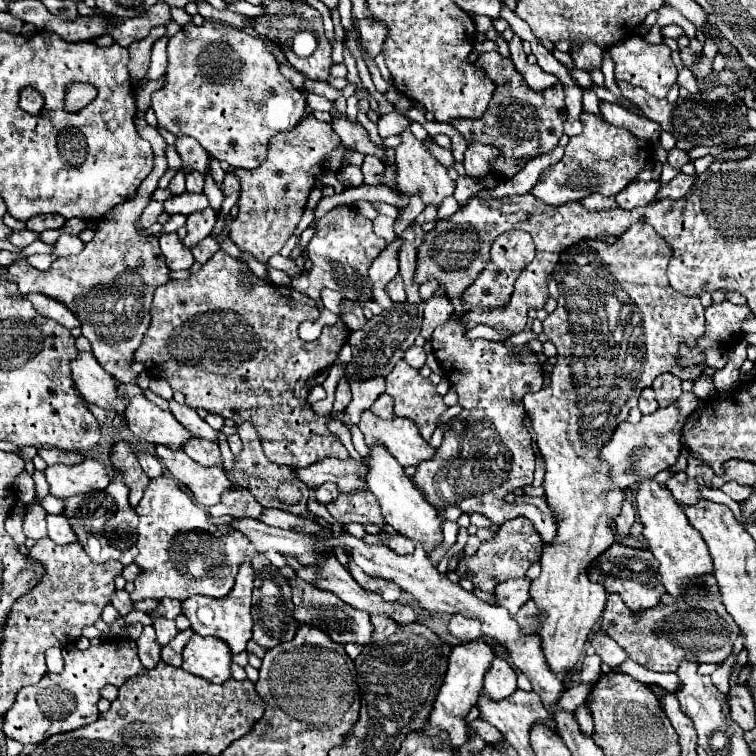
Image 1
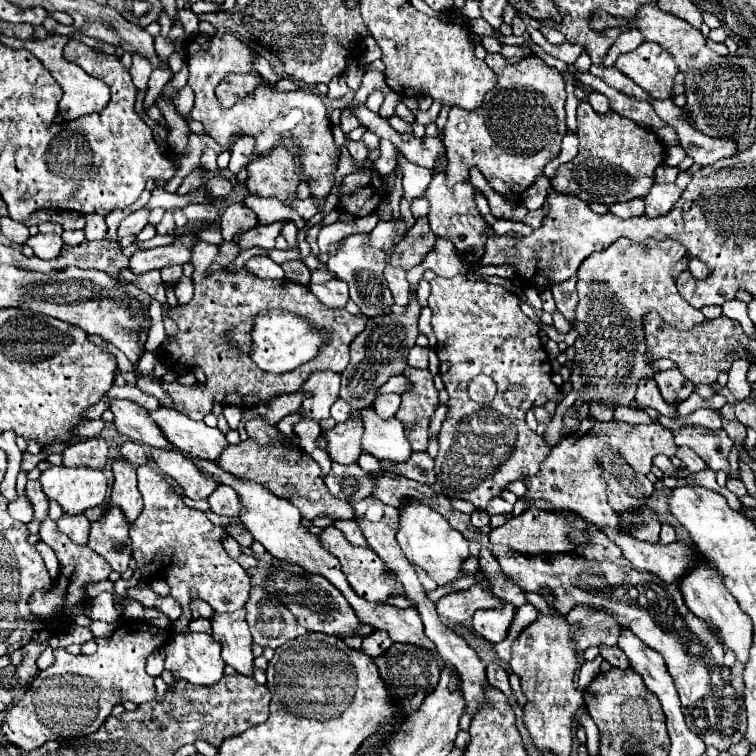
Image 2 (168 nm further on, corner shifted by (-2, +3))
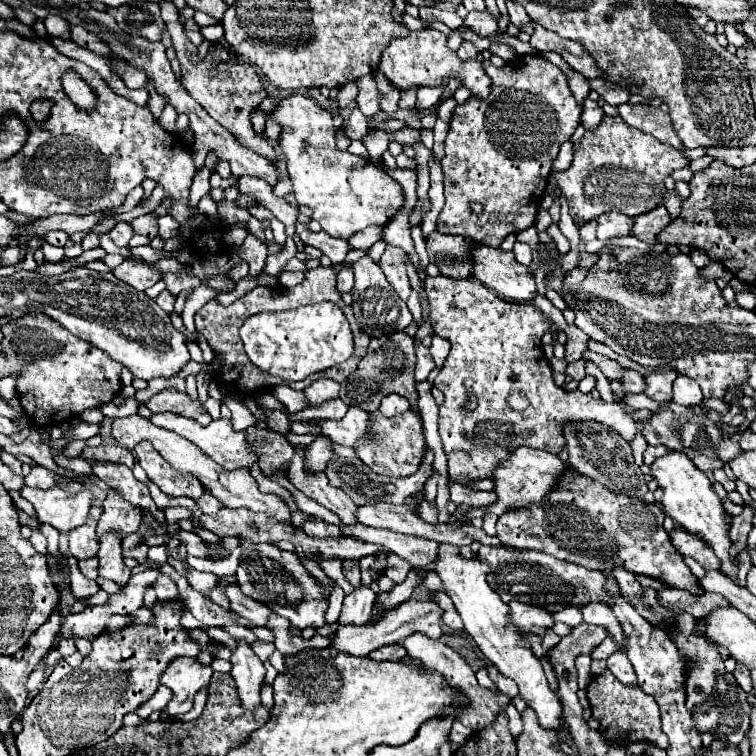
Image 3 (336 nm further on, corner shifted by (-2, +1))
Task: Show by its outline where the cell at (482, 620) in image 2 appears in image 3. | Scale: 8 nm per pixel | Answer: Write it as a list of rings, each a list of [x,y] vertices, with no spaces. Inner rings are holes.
[[[509,602],[509,618],[515,624],[517,630],[521,630],[521,634],[525,632],[535,632],[535,634],[543,634],[543,630],[553,626],[553,618],[549,612],[545,612],[543,608],[531,606],[531,604],[523,604],[523,602]]]

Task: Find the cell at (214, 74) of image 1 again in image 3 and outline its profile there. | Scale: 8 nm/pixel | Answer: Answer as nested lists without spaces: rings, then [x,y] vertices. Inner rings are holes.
[[[291,94],[283,98],[273,112],[267,114],[267,122],[279,122],[281,124],[281,134],[279,134],[279,148],[287,158],[289,166],[289,178],[293,182],[293,192],[299,204],[305,204],[313,210],[313,220],[321,224],[321,228],[335,236],[335,238],[345,238],[349,240],[355,232],[367,228],[367,226],[385,226],[389,224],[399,210],[403,208],[403,188],[399,182],[395,182],[387,172],[383,172],[379,166],[369,162],[367,158],[353,156],[349,152],[341,152],[335,146],[335,126],[331,114],[321,108],[311,96],[305,94]]]

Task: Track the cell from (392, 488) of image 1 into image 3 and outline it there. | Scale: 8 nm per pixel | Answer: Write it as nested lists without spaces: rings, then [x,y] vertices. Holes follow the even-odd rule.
[[[443,542],[439,544],[433,564],[435,564],[433,572],[441,578],[445,594],[453,600],[467,634],[475,640],[479,650],[499,668],[501,674],[505,674],[517,682],[519,694],[523,696],[527,706],[531,706],[537,712],[539,724],[543,728],[559,730],[561,704],[559,704],[557,696],[549,690],[541,662],[531,652],[529,642],[527,640],[523,642],[523,636],[517,630],[513,630],[513,624],[507,618],[507,614],[509,614],[507,604],[501,602],[499,594],[487,584],[485,578],[489,574],[489,566],[485,562],[481,562],[479,558],[471,558],[471,560],[463,558],[459,552],[459,546],[443,544]]]

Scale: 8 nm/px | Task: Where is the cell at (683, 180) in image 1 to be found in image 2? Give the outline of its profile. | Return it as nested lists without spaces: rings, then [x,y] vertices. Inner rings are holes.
[[[655,184],[649,196],[645,198],[645,216],[651,216],[651,218],[665,216],[679,200],[679,196],[681,196],[681,190],[675,184]]]

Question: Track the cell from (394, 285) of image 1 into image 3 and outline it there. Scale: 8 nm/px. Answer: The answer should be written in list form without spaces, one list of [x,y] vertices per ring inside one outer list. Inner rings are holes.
[[[387,246],[387,250],[383,252],[379,266],[387,276],[387,282],[395,288],[397,296],[401,300],[409,298],[411,286],[409,286],[409,278],[407,278],[407,266],[405,266],[405,250],[397,248],[397,246]]]

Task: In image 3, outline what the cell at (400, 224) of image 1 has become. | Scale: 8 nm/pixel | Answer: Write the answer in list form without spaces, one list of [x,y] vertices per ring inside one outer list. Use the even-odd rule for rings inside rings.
[[[297,224],[297,234],[299,234],[299,238],[301,238],[303,244],[309,244],[309,246],[315,246],[317,250],[321,250],[325,256],[331,258],[333,264],[343,262],[345,254],[347,254],[349,250],[353,250],[353,246],[351,246],[347,240],[333,238],[333,236],[329,236],[325,230],[321,230],[321,232],[311,232],[305,224]]]

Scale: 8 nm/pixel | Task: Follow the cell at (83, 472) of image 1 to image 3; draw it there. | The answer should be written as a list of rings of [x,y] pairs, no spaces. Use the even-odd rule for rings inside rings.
[[[25,486],[21,496],[35,506],[41,522],[55,526],[59,532],[69,532],[77,526],[83,526],[93,504],[93,492],[89,488],[69,494],[59,486],[51,486],[47,490]]]

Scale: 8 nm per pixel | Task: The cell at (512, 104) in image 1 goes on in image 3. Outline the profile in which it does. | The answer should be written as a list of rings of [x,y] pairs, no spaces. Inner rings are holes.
[[[517,56],[503,68],[495,68],[491,64],[485,64],[483,68],[493,80],[491,94],[483,100],[471,96],[463,106],[455,108],[449,122],[445,158],[441,160],[445,176],[445,206],[439,214],[437,230],[441,234],[459,234],[475,242],[499,246],[507,234],[533,226],[553,160],[557,158],[561,144],[575,132],[581,118],[581,108],[569,90],[567,76],[559,66],[551,64],[543,56]],[[469,202],[481,202],[483,214],[469,214]]]

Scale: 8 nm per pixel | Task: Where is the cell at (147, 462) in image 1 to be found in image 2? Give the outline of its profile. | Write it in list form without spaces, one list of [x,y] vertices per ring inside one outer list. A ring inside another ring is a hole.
[[[125,442],[125,444],[121,444],[121,448],[119,448],[119,454],[121,454],[121,458],[129,460],[133,466],[147,464],[145,450],[143,450],[143,446],[141,446],[141,444],[137,444],[137,442]]]

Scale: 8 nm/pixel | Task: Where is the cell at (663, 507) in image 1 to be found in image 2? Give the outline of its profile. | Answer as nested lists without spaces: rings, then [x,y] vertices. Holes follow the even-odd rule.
[[[705,560],[705,566],[695,568],[687,576],[683,576],[683,580],[679,582],[679,588],[683,592],[683,598],[685,598],[685,604],[689,606],[689,610],[695,616],[699,616],[701,620],[705,620],[707,624],[711,624],[713,628],[717,628],[723,638],[723,644],[735,652],[735,656],[741,664],[747,664],[749,648],[753,644],[753,624],[751,624],[749,616],[739,608],[739,604],[731,596],[731,592],[725,588],[723,578],[717,574],[717,570]]]

